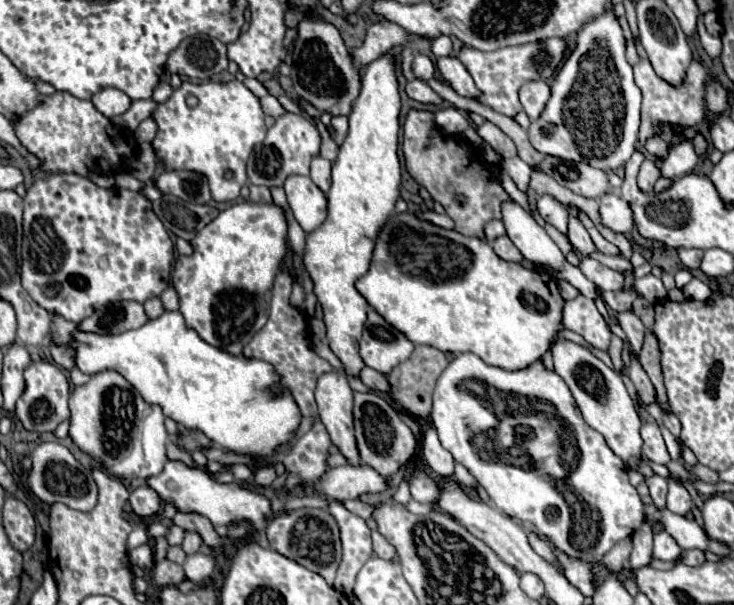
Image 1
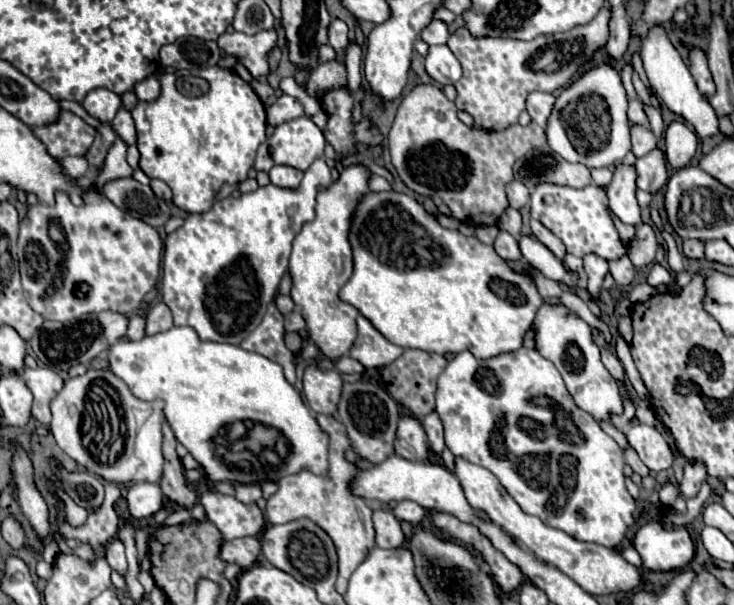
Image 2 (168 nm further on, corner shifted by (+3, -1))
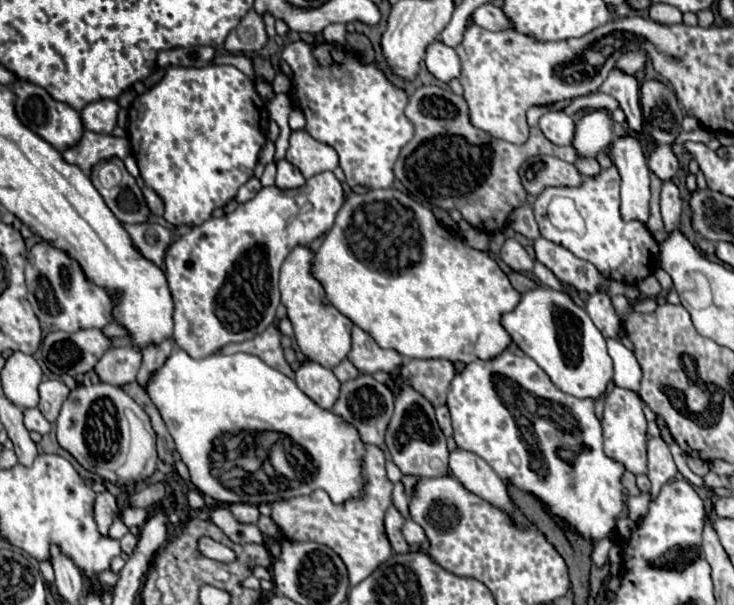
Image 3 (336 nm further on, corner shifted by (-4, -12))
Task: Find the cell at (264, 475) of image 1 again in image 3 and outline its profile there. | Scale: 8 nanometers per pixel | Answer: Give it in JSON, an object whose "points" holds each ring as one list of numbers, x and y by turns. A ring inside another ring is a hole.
{"points":[[231,504,229,512,235,516,235,520,239,520,241,524,255,524,259,518,259,510,257,506,251,504]]}

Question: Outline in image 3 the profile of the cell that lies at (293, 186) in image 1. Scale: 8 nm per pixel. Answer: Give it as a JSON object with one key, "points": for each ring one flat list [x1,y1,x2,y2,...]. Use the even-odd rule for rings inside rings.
{"points":[[287,160,277,162,277,186,279,188,299,188,305,184,303,174]]}

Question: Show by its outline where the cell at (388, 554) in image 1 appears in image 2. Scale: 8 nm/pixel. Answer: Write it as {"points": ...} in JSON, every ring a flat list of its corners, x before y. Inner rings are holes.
{"points":[[374,511,374,529,376,529,376,547,394,549,404,545,404,533,398,519,390,511]]}

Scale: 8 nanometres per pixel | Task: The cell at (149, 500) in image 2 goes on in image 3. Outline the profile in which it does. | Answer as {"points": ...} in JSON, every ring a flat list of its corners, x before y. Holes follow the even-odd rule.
{"points":[[125,508,125,510,121,512,121,522,123,522,127,528,131,528,131,526,137,526,137,528,139,528,139,526,145,524,147,516,149,516,149,512,143,510,143,508]]}

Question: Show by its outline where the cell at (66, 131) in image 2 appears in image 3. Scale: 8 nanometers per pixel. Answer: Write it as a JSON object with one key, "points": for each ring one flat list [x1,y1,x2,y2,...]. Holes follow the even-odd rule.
{"points":[[85,130,81,142,69,150,63,152,63,158,75,166,79,166,85,174,91,172,91,168,101,162,109,160,113,156,124,159,131,150,129,150,129,140,127,138,115,138,115,136,103,136]]}

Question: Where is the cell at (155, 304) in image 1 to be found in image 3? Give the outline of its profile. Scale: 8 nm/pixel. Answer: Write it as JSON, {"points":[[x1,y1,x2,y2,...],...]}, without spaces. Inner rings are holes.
{"points":[[135,346,123,348,109,348,99,364,95,364,93,372,97,374,99,382,123,388,125,384,135,382,135,376,141,366,141,352]]}

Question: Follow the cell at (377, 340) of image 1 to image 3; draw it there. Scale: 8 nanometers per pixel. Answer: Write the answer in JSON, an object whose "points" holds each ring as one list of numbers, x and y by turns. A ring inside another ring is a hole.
{"points":[[353,326,351,330,351,352,347,354,347,358,355,364,359,372,367,374,375,374,379,370,395,372,403,362,403,358,395,350,383,350,359,326]]}

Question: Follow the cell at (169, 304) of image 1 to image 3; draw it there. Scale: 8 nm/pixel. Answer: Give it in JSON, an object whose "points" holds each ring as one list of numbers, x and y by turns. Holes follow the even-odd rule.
{"points":[[167,338,161,344,149,346,149,348,143,350,143,362,141,362,141,368,139,368,139,374,137,374,137,384,143,390,147,388,151,376,165,364,165,360,167,360,167,356,171,354,173,348,175,348,175,340]]}

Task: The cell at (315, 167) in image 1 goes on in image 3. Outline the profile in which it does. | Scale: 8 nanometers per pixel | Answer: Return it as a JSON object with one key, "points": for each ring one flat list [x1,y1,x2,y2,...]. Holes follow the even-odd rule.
{"points":[[321,172,313,178,309,178,305,182,305,186,301,188,293,188,293,190,281,190,277,186,265,186,261,188,253,200,245,202,245,204,239,204,237,210,233,210,231,214,225,214,223,218,211,218,207,222,203,222,201,226,195,226,191,232,183,234,179,240,175,240,167,254,165,254,165,274,167,274,167,282,169,282,169,290,173,294,173,302,175,302,175,314,173,314,173,320,175,320,175,344,179,348,183,348,191,358,205,358,205,356,211,356,215,354,221,346,229,344,229,342,245,342,245,340,251,340,255,338,257,334,261,334,267,326,271,326,275,322,275,310,279,306,279,288,277,288,277,282,279,282,279,268,283,264,283,260,287,258,287,254,299,246,299,244,311,244,313,240,317,240,319,236,323,236,331,224,335,222,335,214,339,212,339,208,343,206,343,188,339,184,339,180,335,178,333,172]]}

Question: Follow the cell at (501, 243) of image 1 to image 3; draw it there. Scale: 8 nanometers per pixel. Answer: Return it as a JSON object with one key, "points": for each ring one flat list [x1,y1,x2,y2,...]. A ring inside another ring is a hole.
{"points":[[505,240,501,248,501,260,515,272,531,272,533,258,525,252,525,248,517,240]]}

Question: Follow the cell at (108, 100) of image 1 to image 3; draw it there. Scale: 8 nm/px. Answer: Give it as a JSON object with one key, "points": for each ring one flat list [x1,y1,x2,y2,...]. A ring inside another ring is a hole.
{"points":[[97,100,81,110,83,126,97,134,111,134,117,124,119,104,115,100]]}

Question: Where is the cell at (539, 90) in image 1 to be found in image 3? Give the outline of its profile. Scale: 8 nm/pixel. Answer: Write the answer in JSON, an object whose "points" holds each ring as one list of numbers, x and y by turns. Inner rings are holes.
{"points":[[545,112,539,118,539,128,557,146,571,144,575,136,575,122,565,112]]}

